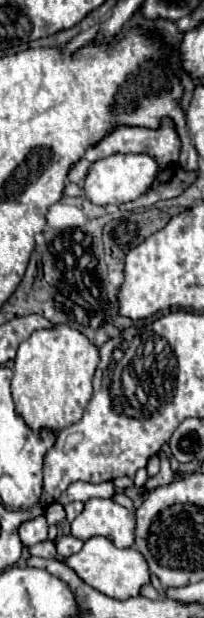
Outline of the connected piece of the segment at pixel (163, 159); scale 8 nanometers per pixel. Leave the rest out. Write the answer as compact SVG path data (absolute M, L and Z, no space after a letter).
M163 120L161 128L131 128L117 126L109 136L105 136L97 146L85 152L85 158L93 164L101 158L113 154L149 154L157 160L161 170L177 164L179 160L179 136L169 120Z

